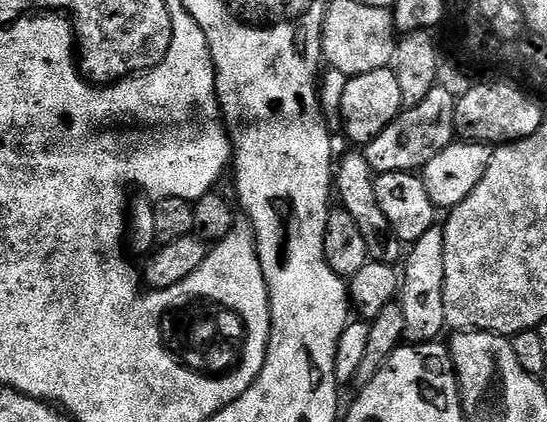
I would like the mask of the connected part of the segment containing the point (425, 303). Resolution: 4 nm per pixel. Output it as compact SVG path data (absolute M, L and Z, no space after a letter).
M435 226L423 234L415 244L409 245L400 264L400 287L396 303L404 310L404 337L412 344L432 344L439 339L441 332L447 331L444 314L444 234Z

